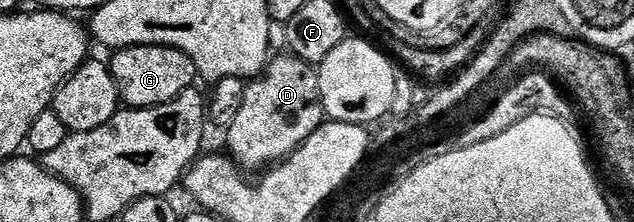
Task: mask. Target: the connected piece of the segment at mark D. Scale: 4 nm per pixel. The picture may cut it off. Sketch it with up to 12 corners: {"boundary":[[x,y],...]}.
{"boundary":[[284,52],[245,85],[227,153],[260,172],[325,121],[319,69]]}

